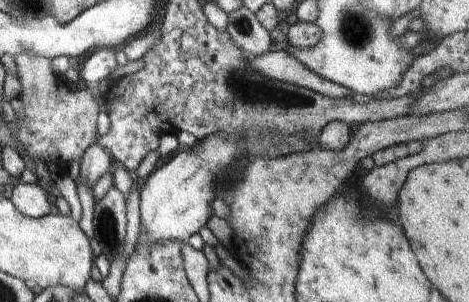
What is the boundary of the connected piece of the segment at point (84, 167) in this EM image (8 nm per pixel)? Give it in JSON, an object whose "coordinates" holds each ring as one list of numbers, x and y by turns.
{"coordinates":[[93,143,85,150,81,162,79,162,80,176,75,180,75,184,83,182,89,188,93,188,97,180,111,168,112,162,110,152,99,143]]}

